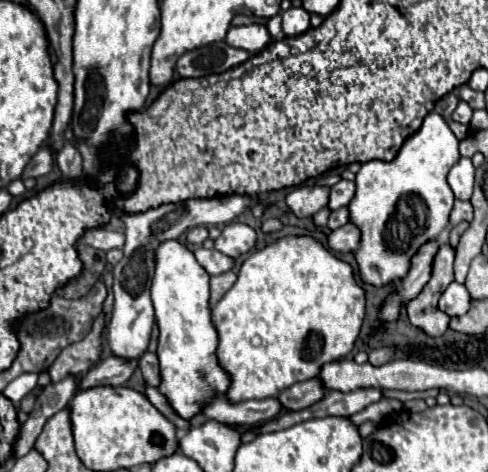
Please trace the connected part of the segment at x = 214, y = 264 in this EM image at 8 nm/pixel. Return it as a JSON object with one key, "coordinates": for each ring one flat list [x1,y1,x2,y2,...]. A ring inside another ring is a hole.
{"coordinates":[[200,247,200,249,194,251,194,257,196,257,196,261,206,269,208,275,226,273,226,271,230,271,232,265,234,265,234,259,222,255,222,253,216,251,216,249,204,249,204,247]]}

